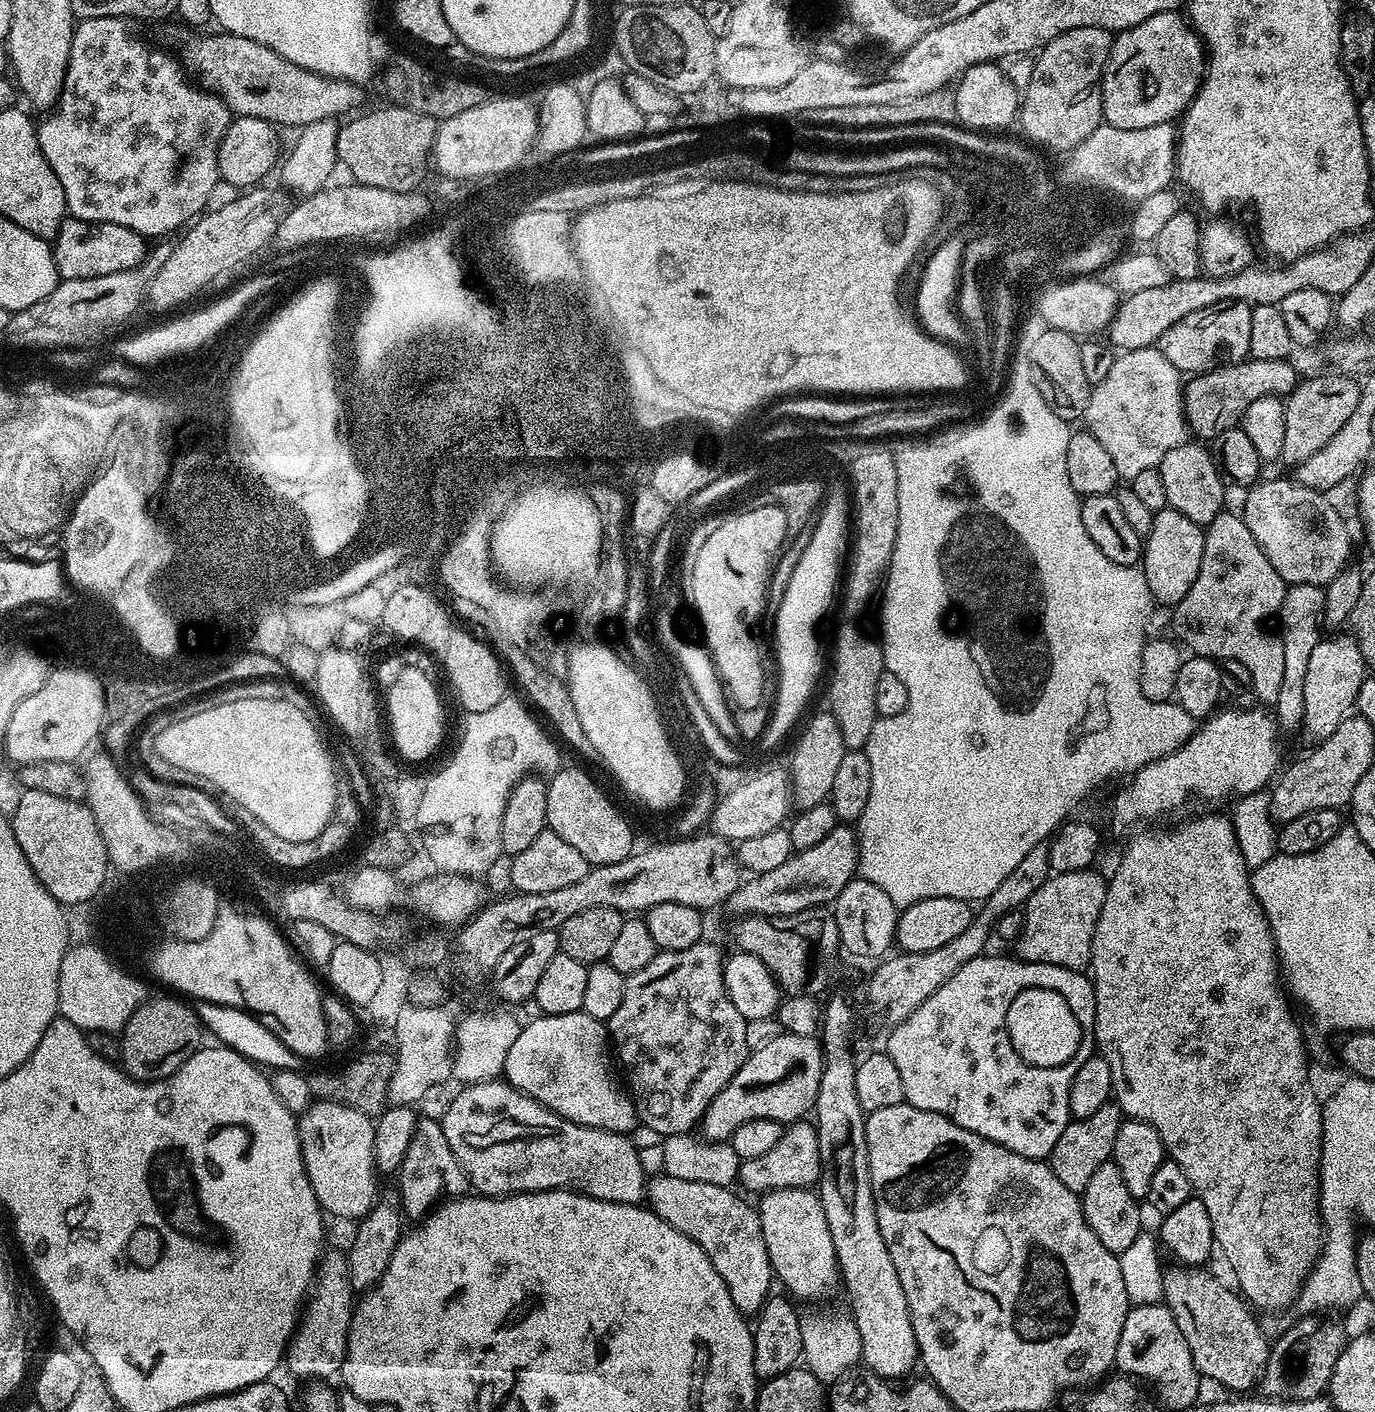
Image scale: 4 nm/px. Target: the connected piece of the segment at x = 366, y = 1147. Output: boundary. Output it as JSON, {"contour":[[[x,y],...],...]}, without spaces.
{"contour":[[[316,1100],[299,1113],[298,1127],[300,1129],[300,1149],[304,1155],[306,1174],[310,1178],[310,1186],[314,1186],[314,1194],[318,1198],[321,1208],[329,1217],[341,1216],[344,1220],[359,1222],[364,1215],[376,1205],[376,1176],[378,1169],[375,1162],[375,1123],[373,1117],[362,1110],[354,1110],[345,1104]]]}

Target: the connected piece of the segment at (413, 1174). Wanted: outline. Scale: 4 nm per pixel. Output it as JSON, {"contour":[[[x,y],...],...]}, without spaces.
{"contour":[[[417,1119],[416,1132],[398,1169],[399,1176],[398,1199],[402,1205],[403,1215],[412,1222],[423,1220],[437,1206],[465,1195],[470,1188],[469,1178],[458,1162],[454,1150],[450,1150],[450,1142],[446,1142],[444,1125],[439,1119]]]}

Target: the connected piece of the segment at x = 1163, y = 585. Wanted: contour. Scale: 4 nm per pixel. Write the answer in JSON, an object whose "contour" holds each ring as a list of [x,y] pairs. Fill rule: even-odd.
{"contour":[[[1170,507],[1155,513],[1153,526],[1143,541],[1142,571],[1157,605],[1175,606],[1179,600],[1186,598],[1186,590],[1194,586],[1194,578],[1198,578],[1198,566],[1202,566],[1203,545],[1204,528],[1190,522],[1186,514]]]}

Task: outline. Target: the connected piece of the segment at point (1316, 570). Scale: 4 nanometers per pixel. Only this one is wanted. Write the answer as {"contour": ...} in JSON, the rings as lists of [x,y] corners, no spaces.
{"contour":[[[1295,479],[1267,480],[1247,489],[1242,515],[1254,542],[1262,546],[1262,554],[1270,558],[1270,566],[1278,570],[1285,585],[1309,584],[1324,588],[1344,568],[1352,556],[1352,536],[1340,512],[1323,492],[1296,483]]]}

